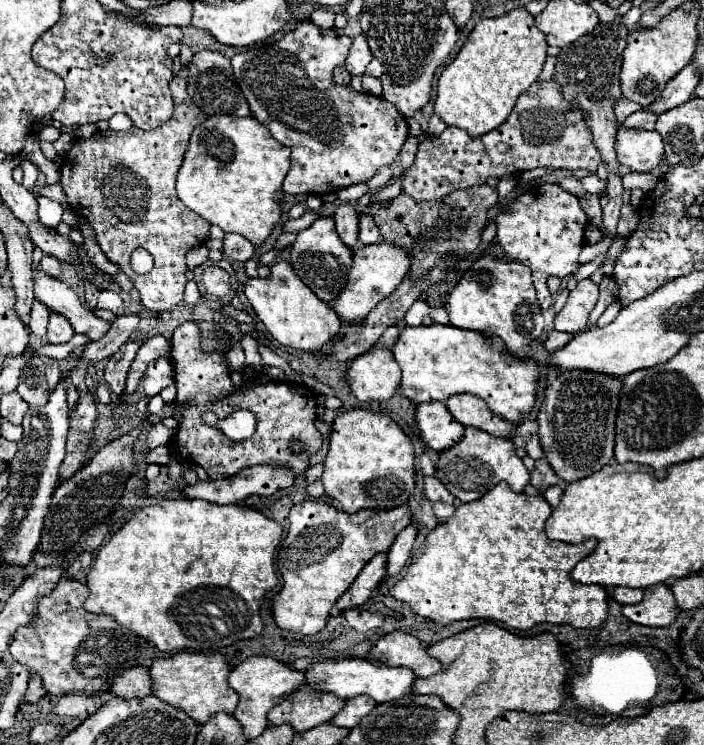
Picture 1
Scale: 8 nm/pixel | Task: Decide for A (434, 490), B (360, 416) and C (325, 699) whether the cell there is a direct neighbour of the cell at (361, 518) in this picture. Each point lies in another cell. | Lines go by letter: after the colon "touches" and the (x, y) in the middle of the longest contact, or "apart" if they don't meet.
A: apart
B: touches (373, 509)
C: apart

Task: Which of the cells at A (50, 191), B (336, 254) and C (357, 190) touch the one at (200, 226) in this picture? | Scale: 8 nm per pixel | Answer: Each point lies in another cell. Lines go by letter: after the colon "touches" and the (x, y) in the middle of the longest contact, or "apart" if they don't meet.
A: touches (64, 195)
B: apart
C: apart

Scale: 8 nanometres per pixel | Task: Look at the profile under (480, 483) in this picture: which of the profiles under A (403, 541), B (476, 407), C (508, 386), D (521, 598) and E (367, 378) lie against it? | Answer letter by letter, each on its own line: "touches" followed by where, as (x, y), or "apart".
A: apart
B: touches (487, 432)
C: apart
D: touches (492, 488)
E: apart

